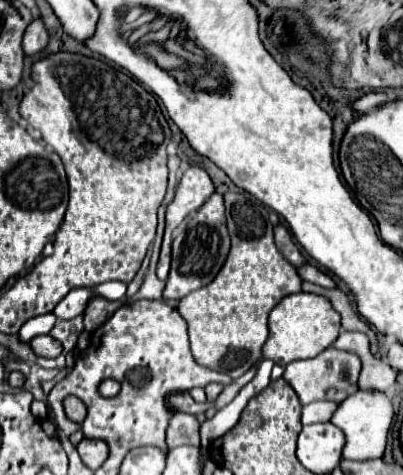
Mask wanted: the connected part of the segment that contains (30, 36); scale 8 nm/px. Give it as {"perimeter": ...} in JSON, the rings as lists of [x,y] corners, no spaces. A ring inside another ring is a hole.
{"perimeter":[[[34,19],[28,27],[26,27],[26,33],[24,33],[24,39],[22,39],[22,49],[26,55],[34,55],[38,51],[42,51],[48,43],[48,31],[42,23],[42,19]]]}

